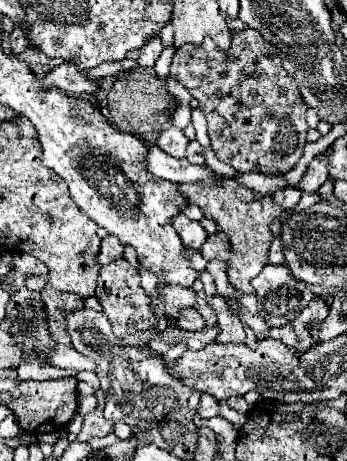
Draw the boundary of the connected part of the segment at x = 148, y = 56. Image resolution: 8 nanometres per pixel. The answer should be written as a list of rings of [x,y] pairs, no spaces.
[[[152,37],[152,39],[140,49],[138,65],[142,65],[142,67],[154,67],[156,59],[160,57],[160,53],[162,53],[162,41],[160,41],[160,37]]]

